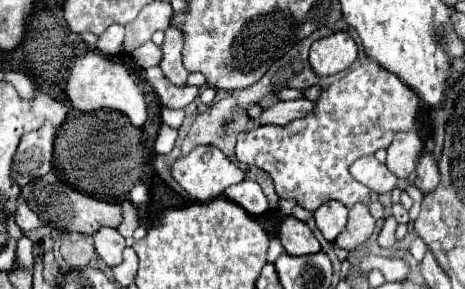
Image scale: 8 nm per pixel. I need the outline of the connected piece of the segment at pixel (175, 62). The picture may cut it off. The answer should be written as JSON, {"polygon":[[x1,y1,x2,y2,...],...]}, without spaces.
{"polygon":[[170,26,164,32,164,42,160,46,162,50,162,60,160,60,160,68,164,72,164,76,170,80,170,84,182,88,188,82,188,70,182,66,182,46,184,46,184,38,182,38,182,30,180,26]]}

